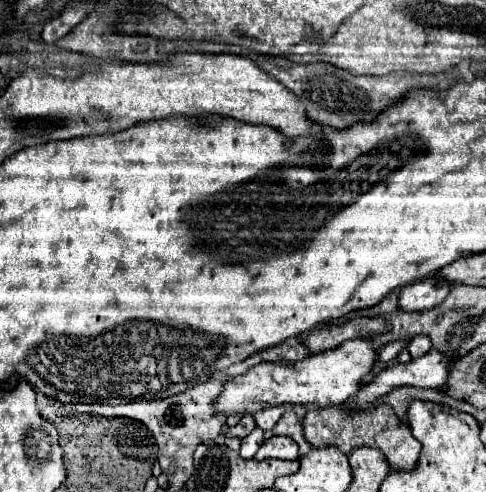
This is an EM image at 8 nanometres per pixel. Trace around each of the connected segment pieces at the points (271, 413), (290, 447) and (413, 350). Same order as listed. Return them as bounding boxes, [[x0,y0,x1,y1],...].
[[254,405,288,431],[254,437,298,461],[408,335,432,357]]

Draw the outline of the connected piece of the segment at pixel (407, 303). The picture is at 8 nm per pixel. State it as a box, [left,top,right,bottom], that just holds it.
[398,277,450,311]

